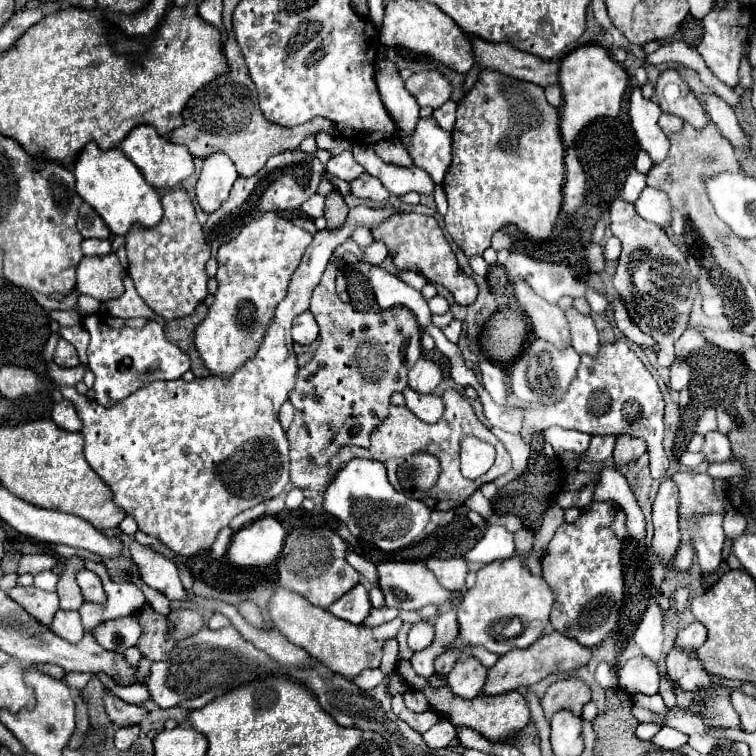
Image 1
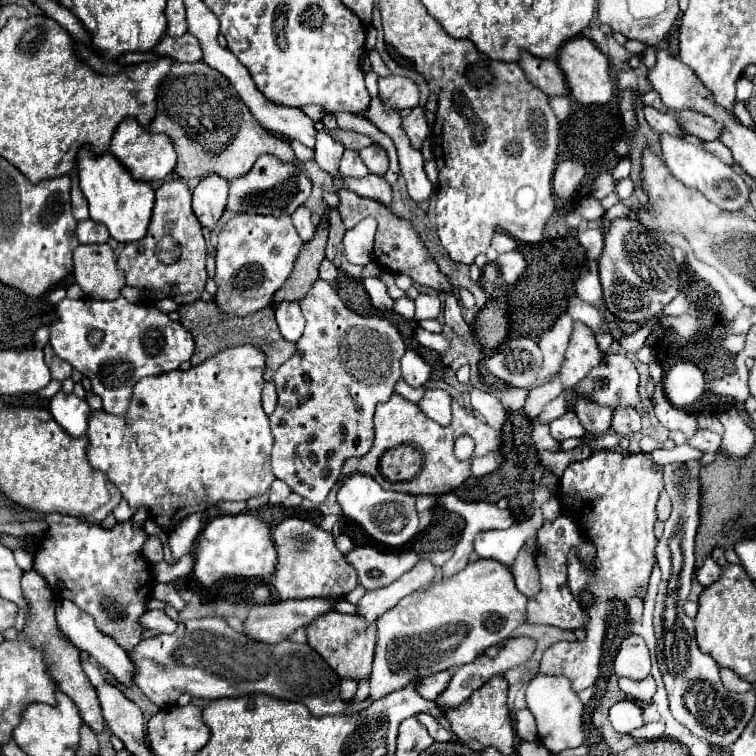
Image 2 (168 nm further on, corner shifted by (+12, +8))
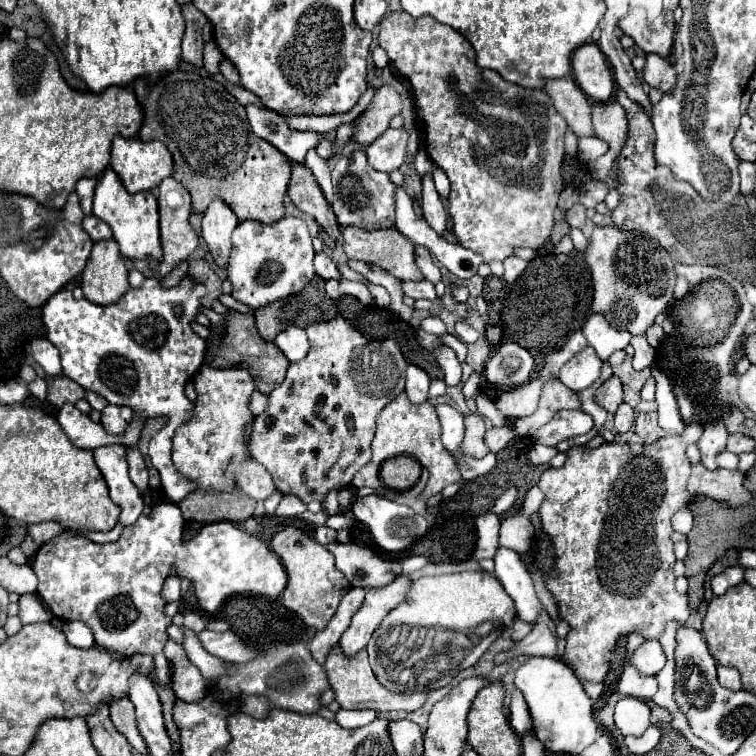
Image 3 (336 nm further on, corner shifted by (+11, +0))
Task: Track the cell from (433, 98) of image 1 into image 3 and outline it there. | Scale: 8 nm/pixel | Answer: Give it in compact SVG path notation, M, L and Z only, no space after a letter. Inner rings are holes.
M381 85L359 119L359 127L355 129L357 143L373 143L389 127L391 119L401 113L401 109L403 103L399 93L391 85Z

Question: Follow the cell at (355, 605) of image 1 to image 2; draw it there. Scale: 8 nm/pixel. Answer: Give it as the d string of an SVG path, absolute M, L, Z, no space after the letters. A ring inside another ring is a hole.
M336 599L280 601L274 605L254 605L244 621L242 633L262 643L280 643L296 629L310 625L316 617L332 611Z

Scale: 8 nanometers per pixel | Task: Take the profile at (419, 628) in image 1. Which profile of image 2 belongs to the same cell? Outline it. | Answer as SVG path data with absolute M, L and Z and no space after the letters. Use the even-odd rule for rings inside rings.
M494 559L468 563L450 579L440 579L424 591L414 591L396 607L378 617L378 641L372 667L372 701L406 687L412 677L428 677L472 663L488 647L502 643L526 621L526 595L522 595L508 567Z

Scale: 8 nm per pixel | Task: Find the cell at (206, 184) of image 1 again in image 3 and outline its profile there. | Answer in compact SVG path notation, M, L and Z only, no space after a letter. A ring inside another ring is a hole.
M213 199L203 213L201 235L217 261L217 265L227 265L227 257L231 251L231 233L237 227L237 215L233 215L231 207L223 203L223 199Z

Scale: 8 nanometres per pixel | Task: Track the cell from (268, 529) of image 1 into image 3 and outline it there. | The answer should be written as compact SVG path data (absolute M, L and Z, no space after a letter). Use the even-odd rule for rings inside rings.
M161 503L153 507L149 517L141 515L135 525L123 529L121 537L115 543L95 543L83 535L73 535L71 531L63 531L55 535L51 541L43 543L33 559L33 571L39 577L37 593L49 605L55 617L63 621L83 621L93 631L95 645L109 653L119 653L127 659L133 655L149 655L153 659L153 685L163 705L165 727L171 739L179 745L177 727L173 727L173 719L171 719L173 715L171 709L175 703L175 695L171 691L171 671L167 659L163 657L163 645L167 641L165 629L167 625L171 625L171 619L163 615L165 601L161 599L163 581L171 575L173 567L177 567L179 577L189 579L200 608L210 614L219 611L229 595L251 591L257 595L277 597L281 595L287 583L287 575L277 555L273 555L273 551L261 539L249 535L247 531L239 529L229 521L203 525L193 539L183 541L183 515L181 509L173 503Z

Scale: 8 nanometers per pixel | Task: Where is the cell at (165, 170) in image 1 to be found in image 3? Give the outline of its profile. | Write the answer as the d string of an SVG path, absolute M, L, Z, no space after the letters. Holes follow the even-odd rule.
M117 135L117 139L113 139L111 145L111 169L119 175L119 179L131 193L139 193L157 187L165 177L173 173L173 157L169 155L167 147L161 141L147 143L141 141L139 137L125 139L123 135Z

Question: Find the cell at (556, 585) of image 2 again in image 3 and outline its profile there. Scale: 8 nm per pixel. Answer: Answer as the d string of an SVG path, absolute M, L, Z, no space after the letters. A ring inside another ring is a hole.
M517 619L517 621L513 623L513 635L511 635L511 637L513 637L515 641L521 641L527 633L531 633L531 629L533 629L533 625L531 625L531 623Z

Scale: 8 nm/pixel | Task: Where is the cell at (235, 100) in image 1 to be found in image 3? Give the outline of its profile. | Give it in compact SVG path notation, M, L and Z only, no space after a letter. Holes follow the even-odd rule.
M171 71L155 83L147 77L139 77L135 79L133 89L145 111L145 121L139 131L139 137L159 139L173 153L173 177L191 193L195 211L205 211L211 199L221 197L243 221L257 219L263 223L273 223L283 217L283 197L287 193L287 183L291 175L289 159L281 155L277 147L265 143L263 139L257 139L253 131L249 131L249 121L245 117L243 105L237 103L237 99L231 97L221 83L213 79L203 79L195 73Z

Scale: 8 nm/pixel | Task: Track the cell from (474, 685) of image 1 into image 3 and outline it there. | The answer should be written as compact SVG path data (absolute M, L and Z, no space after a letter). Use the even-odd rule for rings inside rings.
M335 645L327 659L325 659L325 671L331 683L331 689L335 691L337 703L343 709L375 709L379 713L389 713L389 711L413 711L419 709L427 701L427 693L389 693L373 675L367 651L359 651L355 655L345 655L339 645Z

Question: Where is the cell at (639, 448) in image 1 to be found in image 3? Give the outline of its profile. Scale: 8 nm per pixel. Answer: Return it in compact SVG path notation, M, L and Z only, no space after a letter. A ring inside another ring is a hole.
M621 403L619 409L615 411L615 433L627 433L633 427L635 413L633 407L627 403Z

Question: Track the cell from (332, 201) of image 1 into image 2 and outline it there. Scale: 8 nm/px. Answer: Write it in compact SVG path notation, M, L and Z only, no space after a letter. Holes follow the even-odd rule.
M328 225L316 227L314 239L304 245L294 271L290 273L286 283L280 287L280 291L276 291L272 307L276 307L282 301L300 301L304 299L304 295L308 295L308 291L312 289L312 283L318 279L318 269L324 259L324 247L328 239L326 229Z

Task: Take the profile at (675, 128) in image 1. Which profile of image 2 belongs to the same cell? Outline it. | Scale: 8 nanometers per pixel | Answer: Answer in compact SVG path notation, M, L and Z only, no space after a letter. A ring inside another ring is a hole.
M652 89L652 91L648 91L646 95L642 95L642 103L646 103L646 105L650 105L650 107L656 107L658 111L662 111L662 113L666 113L668 109L664 107L664 103L662 103L662 99L660 99L660 95Z

